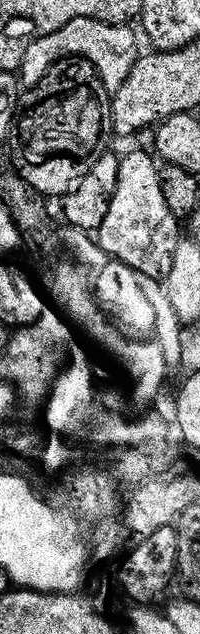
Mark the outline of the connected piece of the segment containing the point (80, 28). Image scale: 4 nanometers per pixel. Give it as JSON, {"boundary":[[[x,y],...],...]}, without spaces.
{"boundary":[[[71,18],[71,22],[59,26],[59,30],[35,38],[29,43],[21,59],[20,83],[25,86],[36,86],[49,71],[51,65],[62,58],[88,60],[90,56],[93,56],[89,63],[93,65],[99,79],[105,76],[105,79],[102,80],[103,86],[109,84],[105,91],[110,94],[117,92],[123,86],[121,76],[128,78],[125,72],[121,72],[121,64],[117,64],[117,60],[121,60],[121,56],[129,56],[129,60],[135,63],[139,55],[137,36],[129,27],[128,23],[108,24],[95,18]]]}

